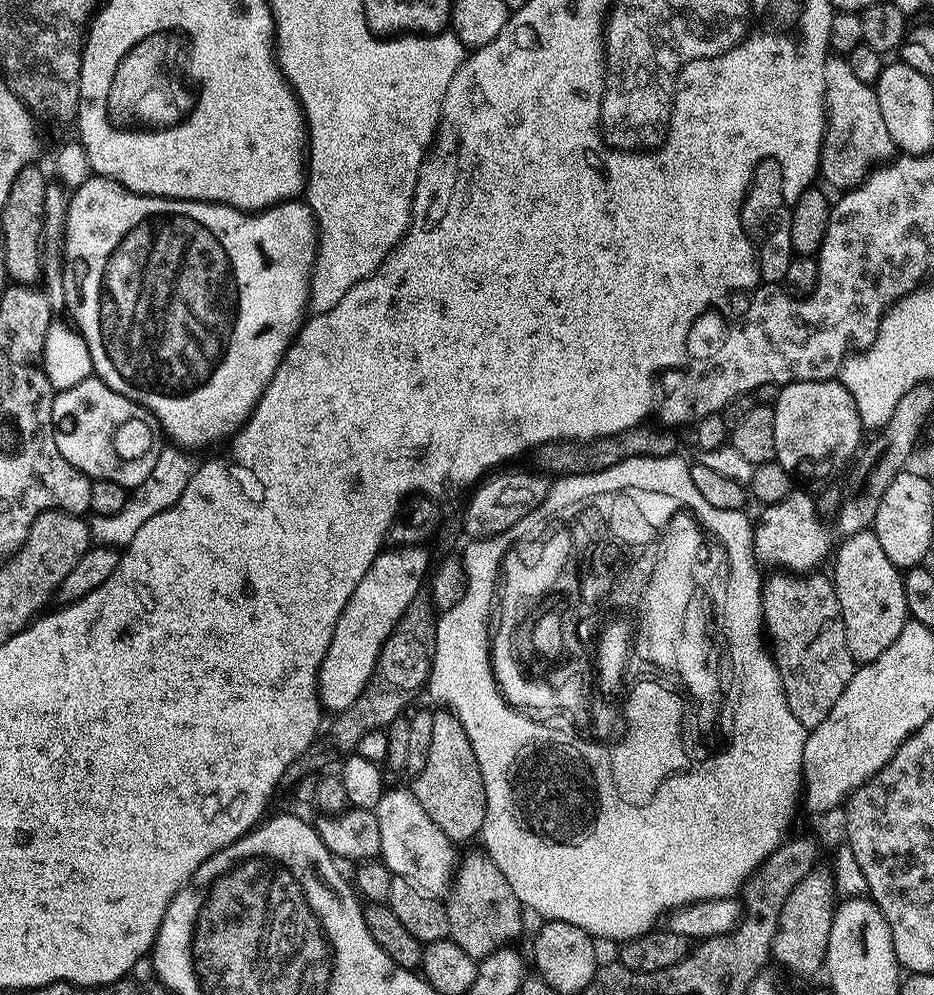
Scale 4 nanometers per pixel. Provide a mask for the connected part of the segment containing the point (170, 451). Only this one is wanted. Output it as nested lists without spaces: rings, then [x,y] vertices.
[[[165,446],[158,454],[158,462],[146,478],[146,482],[131,489],[125,505],[118,514],[112,517],[98,515],[91,517],[90,531],[93,537],[108,546],[126,546],[134,538],[134,534],[138,534],[138,530],[142,530],[142,526],[150,522],[150,518],[154,518],[154,514],[162,514],[162,510],[174,506],[174,502],[182,498],[182,490],[190,486],[190,478],[198,467],[198,460],[191,454],[193,454],[191,451],[180,446]]]

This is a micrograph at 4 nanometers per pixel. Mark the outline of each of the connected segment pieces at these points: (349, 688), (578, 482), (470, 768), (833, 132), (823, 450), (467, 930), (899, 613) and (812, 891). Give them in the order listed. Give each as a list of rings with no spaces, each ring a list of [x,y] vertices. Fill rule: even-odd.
[[[389,547],[376,555],[362,582],[354,586],[354,594],[350,594],[350,602],[346,602],[334,626],[330,650],[326,650],[318,674],[320,702],[327,711],[329,708],[329,713],[335,714],[354,706],[370,682],[386,638],[390,638],[394,626],[406,614],[411,600],[422,592],[420,583],[423,580],[425,583],[430,572],[427,547],[399,547]]]
[[[680,454],[671,456],[639,456],[630,458],[626,462],[618,462],[618,466],[610,466],[610,470],[602,470],[594,474],[565,474],[561,475],[548,490],[548,497],[542,505],[543,511],[549,515],[558,514],[567,509],[572,510],[579,504],[586,504],[589,500],[595,500],[602,494],[614,494],[615,491],[626,488],[653,489],[655,492],[665,492],[667,496],[674,498],[676,504],[685,504],[691,509],[691,513],[707,521],[710,530],[719,541],[719,547],[723,555],[732,561],[732,572],[736,580],[752,580],[756,576],[758,561],[752,553],[753,521],[744,517],[741,510],[717,510],[710,506],[702,494],[698,494],[694,482],[690,482],[690,464],[684,461]]]
[[[447,710],[432,712],[434,735],[430,741],[430,755],[426,766],[417,776],[411,777],[410,790],[418,798],[418,806],[434,818],[434,826],[454,842],[472,840],[484,831],[486,818],[486,786],[478,770],[478,759],[466,738],[466,730],[456,716]]]
[[[829,55],[824,71],[824,141],[820,147],[819,175],[822,180],[824,176],[823,183],[829,189],[854,188],[864,182],[874,165],[887,161],[893,152],[890,130],[882,122],[875,87],[861,82],[850,71],[850,62],[843,55]]]
[[[839,379],[794,382],[781,387],[774,406],[775,462],[788,473],[808,480],[834,475],[857,455],[862,444],[860,434],[862,427],[854,398],[850,398],[850,390]]]
[[[486,854],[472,857],[468,865],[455,877],[450,892],[452,901],[447,901],[450,918],[450,940],[461,947],[474,961],[487,959],[492,952],[497,952],[511,945],[511,940],[520,936],[524,928],[524,916],[520,899],[510,890],[510,882],[498,870],[498,866]]]
[[[875,531],[855,532],[852,536],[844,536],[834,552],[836,569],[830,572],[836,585],[836,597],[842,610],[844,629],[846,630],[846,646],[850,646],[850,654],[857,665],[868,664],[902,634],[902,626],[908,623],[908,607],[904,593],[904,577],[901,569],[895,568],[886,558],[878,543]]]
[[[813,870],[794,886],[794,890],[790,890],[790,898],[786,898],[786,906],[782,906],[778,930],[774,934],[771,959],[796,976],[812,976],[825,967],[824,955],[828,953],[834,911],[834,876],[831,871],[820,871]]]

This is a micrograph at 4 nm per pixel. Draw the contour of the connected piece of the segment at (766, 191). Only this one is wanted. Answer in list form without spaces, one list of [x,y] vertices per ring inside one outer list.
[[[761,162],[752,171],[752,183],[744,194],[740,207],[740,224],[744,233],[752,241],[756,250],[756,269],[760,271],[760,280],[764,284],[779,285],[786,278],[786,269],[793,258],[790,242],[790,218],[792,210],[789,201],[784,199],[782,185],[777,179],[780,166],[775,162]]]

